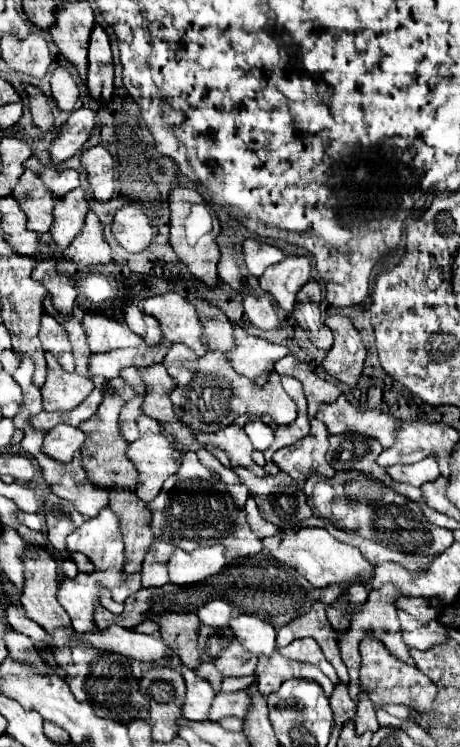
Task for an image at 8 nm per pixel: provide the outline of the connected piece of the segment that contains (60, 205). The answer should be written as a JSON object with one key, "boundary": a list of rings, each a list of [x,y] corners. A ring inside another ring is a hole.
{"boundary":[[[75,188],[65,196],[57,198],[53,208],[55,224],[51,226],[51,236],[61,250],[65,250],[71,244],[71,240],[83,230],[87,210],[89,204],[83,188]]]}

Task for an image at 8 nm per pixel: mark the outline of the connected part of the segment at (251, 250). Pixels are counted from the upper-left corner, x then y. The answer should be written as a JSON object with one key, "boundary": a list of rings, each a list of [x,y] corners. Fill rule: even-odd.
{"boundary":[[[247,238],[243,242],[243,254],[245,254],[245,266],[251,276],[259,278],[267,266],[277,264],[285,258],[283,250],[279,250],[273,244],[267,244],[265,240],[259,238]]]}

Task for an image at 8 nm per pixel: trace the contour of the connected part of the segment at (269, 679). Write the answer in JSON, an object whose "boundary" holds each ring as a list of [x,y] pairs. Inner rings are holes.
{"boundary":[[[275,652],[275,656],[259,658],[259,664],[255,668],[255,678],[257,678],[257,690],[261,694],[269,694],[271,690],[275,692],[275,688],[279,688],[279,684],[289,678],[313,680],[325,690],[327,696],[333,692],[333,682],[317,666],[313,666],[309,662],[287,660],[279,652]]]}

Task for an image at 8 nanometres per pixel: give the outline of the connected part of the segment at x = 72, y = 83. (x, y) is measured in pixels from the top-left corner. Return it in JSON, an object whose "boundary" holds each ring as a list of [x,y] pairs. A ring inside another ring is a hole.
{"boundary":[[[57,64],[51,72],[51,94],[61,110],[73,110],[79,100],[79,86],[67,64]]]}

